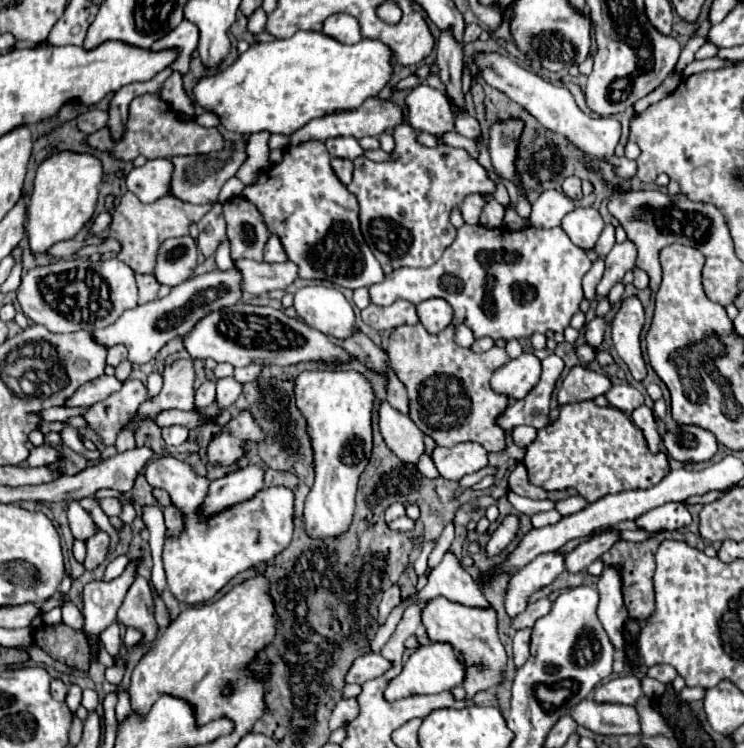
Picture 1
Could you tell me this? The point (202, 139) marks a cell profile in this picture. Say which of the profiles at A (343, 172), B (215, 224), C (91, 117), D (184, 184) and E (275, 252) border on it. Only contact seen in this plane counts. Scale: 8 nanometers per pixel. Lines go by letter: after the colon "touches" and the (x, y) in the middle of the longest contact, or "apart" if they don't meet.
A: apart
B: apart
C: touches (97, 130)
D: touches (198, 153)
E: apart

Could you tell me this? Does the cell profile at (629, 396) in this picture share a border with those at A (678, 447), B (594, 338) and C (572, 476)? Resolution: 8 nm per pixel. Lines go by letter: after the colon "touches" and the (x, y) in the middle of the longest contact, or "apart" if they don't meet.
A: apart
B: apart
C: touches (619, 409)

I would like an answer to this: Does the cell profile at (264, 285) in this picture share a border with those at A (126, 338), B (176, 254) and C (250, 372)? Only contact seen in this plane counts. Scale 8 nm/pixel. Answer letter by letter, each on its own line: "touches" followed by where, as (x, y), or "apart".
A: touches (241, 277)
B: apart
C: apart

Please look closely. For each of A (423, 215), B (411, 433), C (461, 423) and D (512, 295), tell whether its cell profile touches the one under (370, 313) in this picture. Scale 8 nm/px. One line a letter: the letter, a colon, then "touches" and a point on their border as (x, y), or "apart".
A: apart
B: apart
C: touches (402, 325)
D: touches (393, 302)

